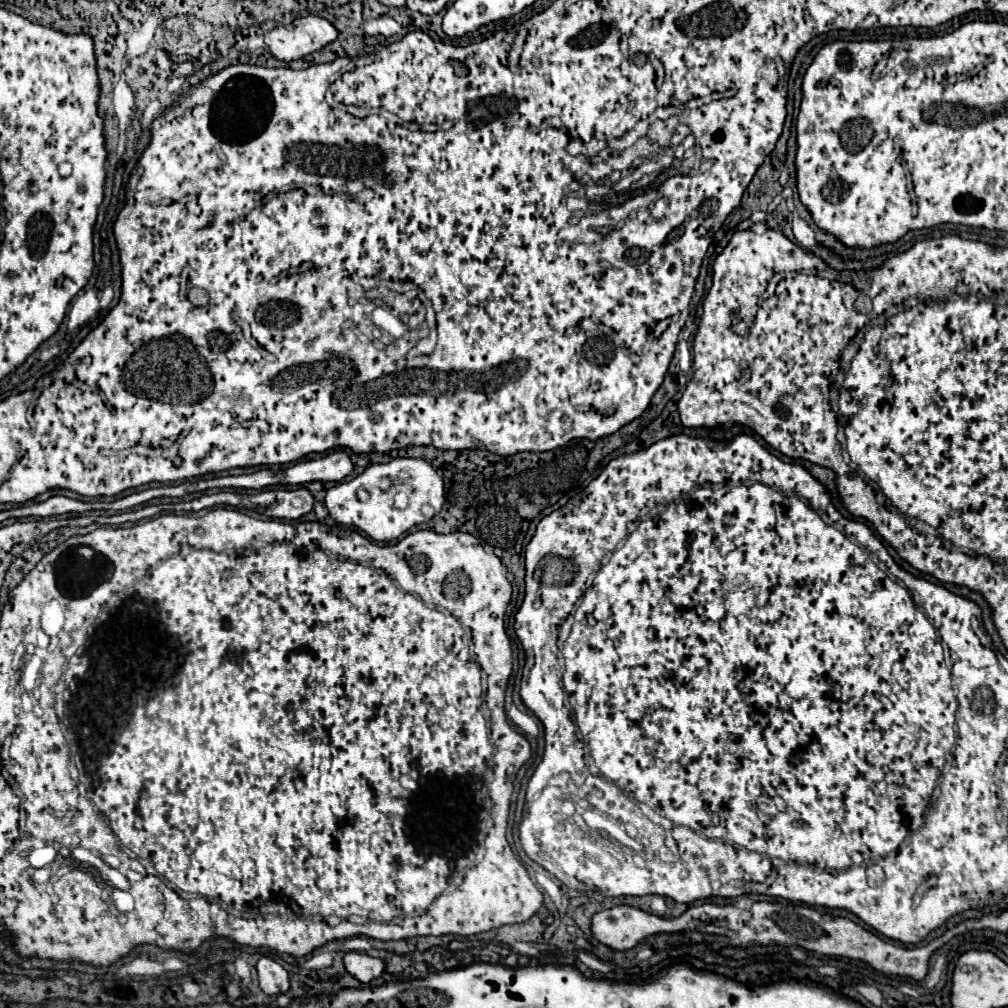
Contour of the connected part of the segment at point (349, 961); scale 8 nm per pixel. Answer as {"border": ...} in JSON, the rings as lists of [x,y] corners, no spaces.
{"border":[[[348,952],[344,956],[344,964],[346,970],[360,982],[370,982],[372,978],[378,978],[384,970],[384,962],[380,958],[372,958],[368,954],[358,954],[358,952]]]}

